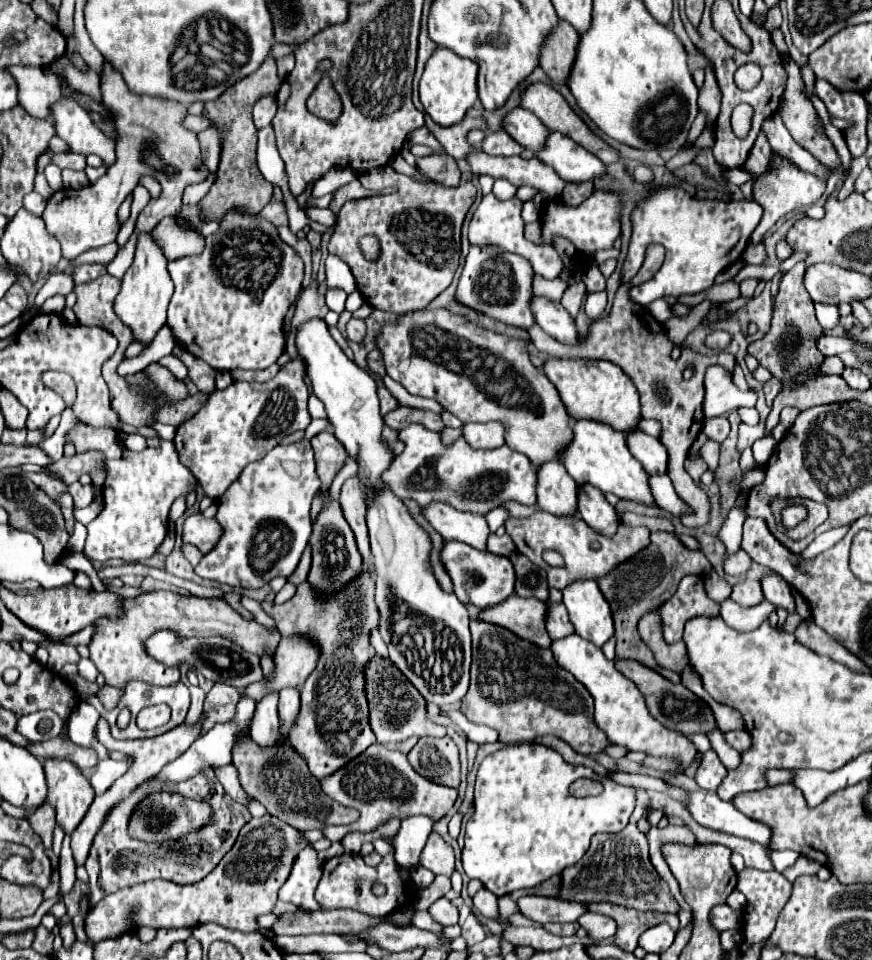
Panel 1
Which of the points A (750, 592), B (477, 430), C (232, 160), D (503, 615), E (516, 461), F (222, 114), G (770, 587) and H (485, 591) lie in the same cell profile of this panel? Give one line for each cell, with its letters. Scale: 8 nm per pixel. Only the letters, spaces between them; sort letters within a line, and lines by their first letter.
A
B
C F
D
E
G
H

